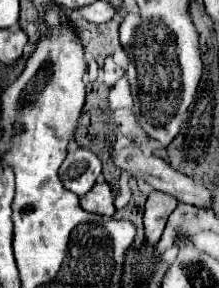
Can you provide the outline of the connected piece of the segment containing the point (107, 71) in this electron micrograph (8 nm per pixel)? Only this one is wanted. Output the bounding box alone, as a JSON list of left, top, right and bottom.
[103,58,125,88]

